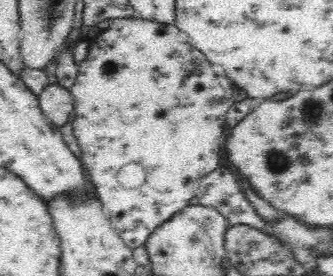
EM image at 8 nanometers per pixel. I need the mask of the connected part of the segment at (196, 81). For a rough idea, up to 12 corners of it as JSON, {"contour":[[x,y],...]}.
{"contour":[[108,21],[70,119],[128,247],[222,165],[240,99],[175,24]]}

